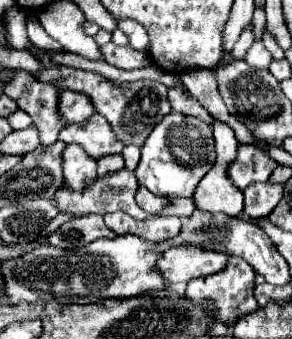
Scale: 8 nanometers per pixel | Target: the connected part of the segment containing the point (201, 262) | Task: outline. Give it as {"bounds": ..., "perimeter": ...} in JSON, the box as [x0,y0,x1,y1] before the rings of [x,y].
{"bounds":[159,246,229,284],"perimeter":[[[173,246],[163,252],[163,260],[159,260],[159,270],[167,276],[169,284],[189,282],[199,276],[211,276],[215,272],[225,270],[229,254],[203,250],[197,246]]]}

